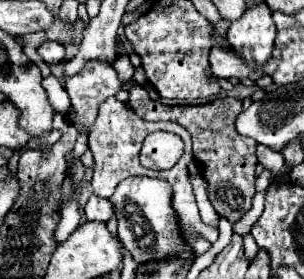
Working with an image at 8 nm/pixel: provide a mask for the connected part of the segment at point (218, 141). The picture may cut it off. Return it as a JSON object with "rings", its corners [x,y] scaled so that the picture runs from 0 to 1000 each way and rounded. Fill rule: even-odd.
{"rings":[[[438,301],[424,323],[424,366],[444,387],[451,416],[470,430],[563,430],[622,466],[635,495],[635,559],[655,595],[668,595],[668,638],[681,652],[681,688],[694,738],[727,781],[747,781],[760,803],[786,796],[806,760],[826,746],[826,710],[839,703],[839,502],[786,487],[773,473],[773,423],[786,416],[793,358],[786,351],[714,351],[661,380],[543,380],[503,366],[484,344],[484,323],[457,301]]]}

